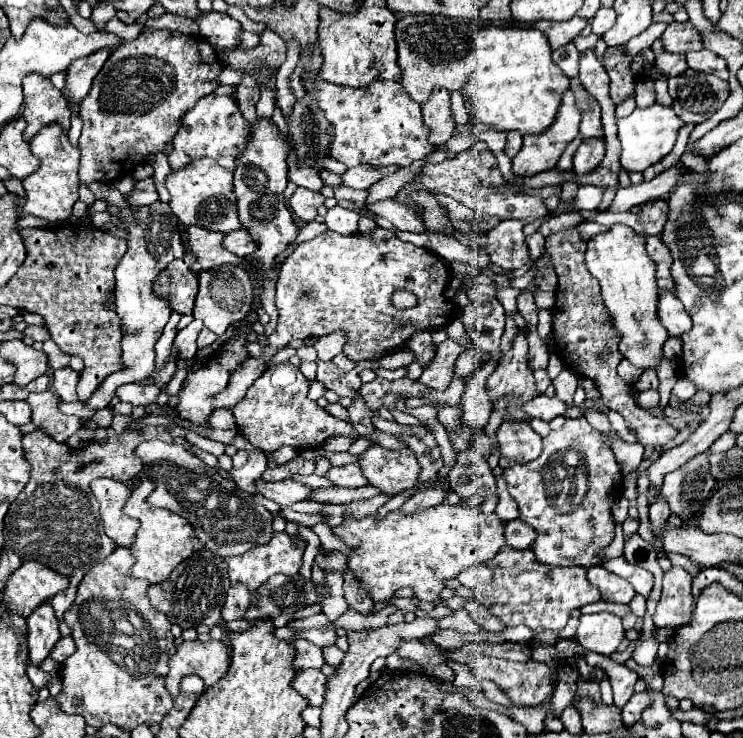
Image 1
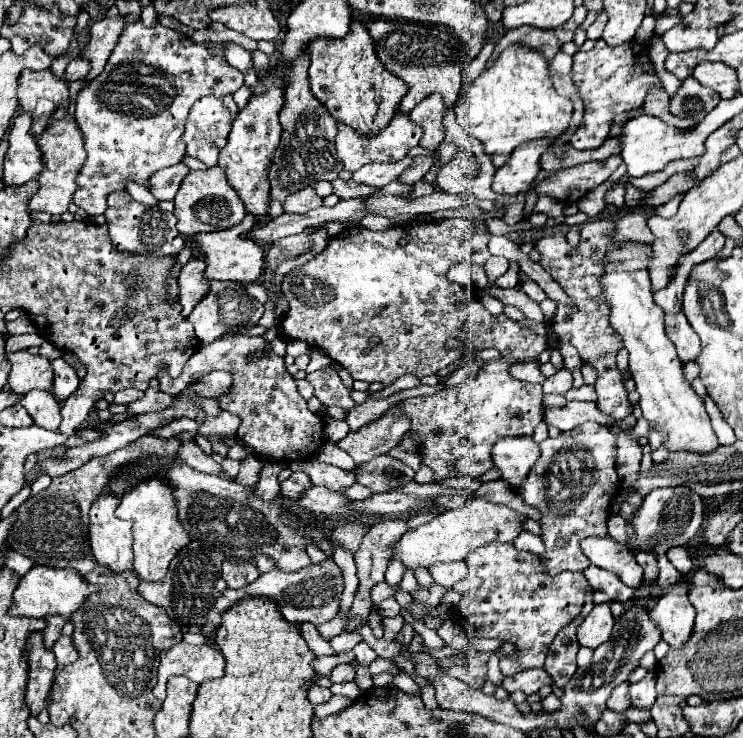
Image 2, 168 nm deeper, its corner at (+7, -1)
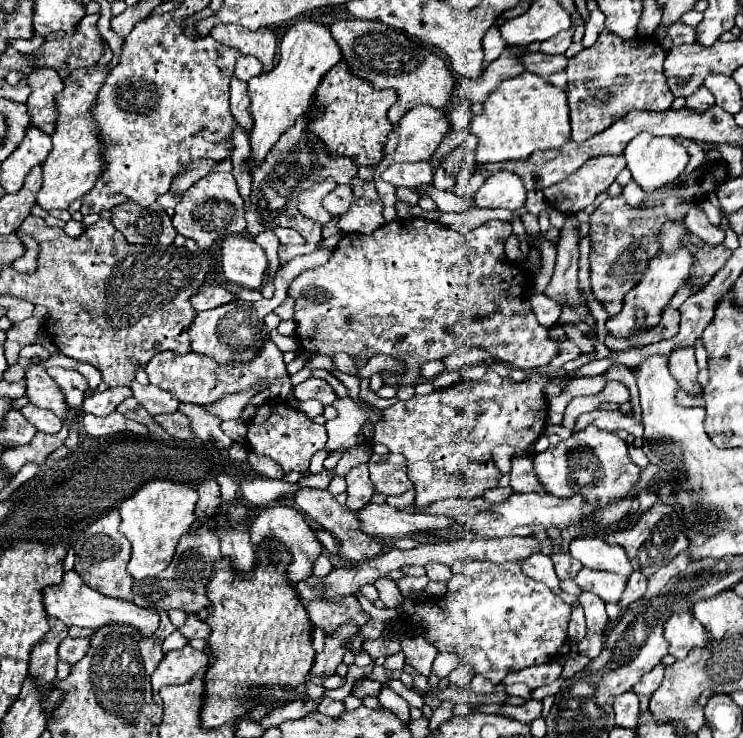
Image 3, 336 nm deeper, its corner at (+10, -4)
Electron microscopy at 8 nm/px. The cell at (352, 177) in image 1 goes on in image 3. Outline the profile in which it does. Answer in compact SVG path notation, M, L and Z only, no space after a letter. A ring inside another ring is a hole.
M413 162L413 164L397 164L389 166L389 170L383 172L383 180L391 182L393 186L407 186L417 188L421 184L433 182L433 166L431 162Z

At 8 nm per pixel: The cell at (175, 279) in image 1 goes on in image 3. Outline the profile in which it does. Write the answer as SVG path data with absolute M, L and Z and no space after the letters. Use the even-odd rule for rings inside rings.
M205 282L201 290L191 298L191 304L197 312L203 312L203 310L213 310L223 304L229 304L233 300L235 300L235 294L231 294L225 286Z

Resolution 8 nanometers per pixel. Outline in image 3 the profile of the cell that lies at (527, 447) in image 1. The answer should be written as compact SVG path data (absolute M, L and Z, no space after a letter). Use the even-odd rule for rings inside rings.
M513 458L511 488L515 492L545 492L535 476L531 458Z

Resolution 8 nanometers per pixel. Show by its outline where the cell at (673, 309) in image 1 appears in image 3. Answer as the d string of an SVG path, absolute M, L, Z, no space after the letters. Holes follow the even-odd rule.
M681 348L675 350L669 358L669 370L671 376L677 378L677 384L681 390L685 390L691 396L701 396L703 388L697 382L697 364L695 364L695 352L693 348Z

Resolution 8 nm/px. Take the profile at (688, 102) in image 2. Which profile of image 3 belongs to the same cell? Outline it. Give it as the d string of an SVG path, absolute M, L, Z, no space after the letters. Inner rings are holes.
M701 88L697 92L693 92L689 98L687 98L687 106L689 110L709 110L711 106L715 106L715 98L709 90Z

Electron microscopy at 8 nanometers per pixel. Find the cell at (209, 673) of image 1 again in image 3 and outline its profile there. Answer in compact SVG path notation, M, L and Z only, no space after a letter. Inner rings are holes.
M189 644L183 646L181 650L167 652L167 656L159 662L157 670L151 674L155 704L161 704L161 698L159 698L161 686L189 682L201 668L207 666L207 662L209 662L207 654L191 648Z

